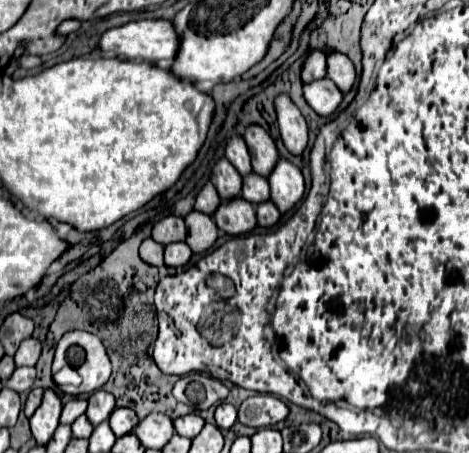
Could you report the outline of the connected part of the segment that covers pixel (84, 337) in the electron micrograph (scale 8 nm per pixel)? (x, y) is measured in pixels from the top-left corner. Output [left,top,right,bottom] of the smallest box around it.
[53,330,111,394]

